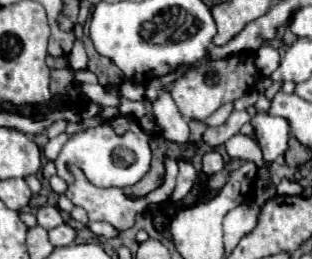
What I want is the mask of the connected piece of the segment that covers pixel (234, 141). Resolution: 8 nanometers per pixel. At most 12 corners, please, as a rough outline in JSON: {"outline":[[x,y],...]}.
{"outline":[[235,134],[227,144],[231,158],[259,166],[259,146],[249,136]]}

